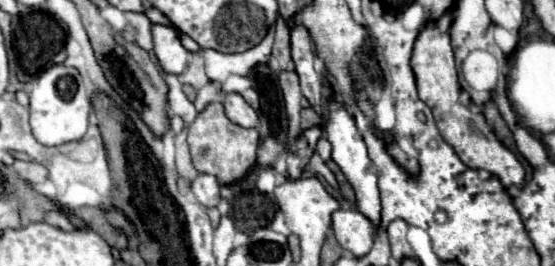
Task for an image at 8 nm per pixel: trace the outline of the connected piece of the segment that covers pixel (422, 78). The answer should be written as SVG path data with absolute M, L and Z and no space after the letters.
M429 22L417 36L411 56L411 70L417 80L417 92L419 98L431 108L433 118L437 122L437 128L445 142L453 146L457 156L469 166L469 168L485 168L493 176L501 180L501 184L507 186L523 186L525 184L525 170L521 162L515 158L511 150L507 150L497 136L493 134L493 128L487 124L483 114L471 112L467 106L459 102L461 86L457 80L457 68L453 60L453 48L451 48L451 36L449 32L441 32L435 22Z

